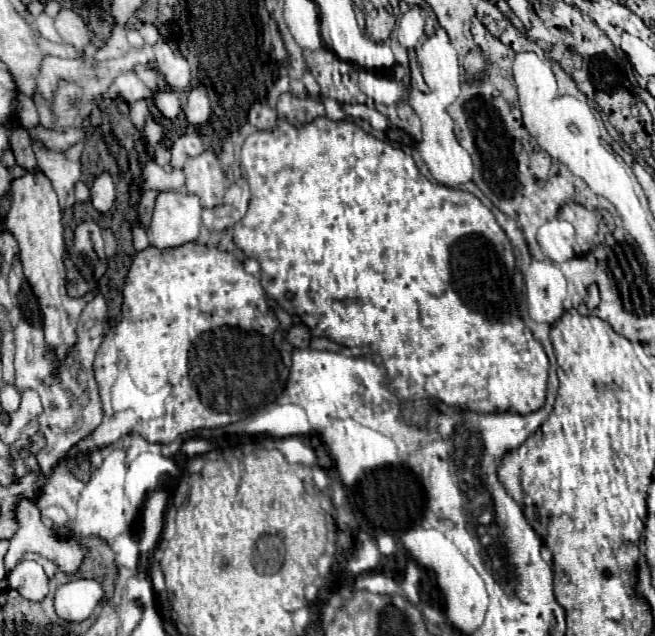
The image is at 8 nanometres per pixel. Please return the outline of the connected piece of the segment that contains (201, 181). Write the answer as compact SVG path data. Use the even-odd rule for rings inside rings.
M203 152L195 158L189 158L183 166L185 186L189 194L197 194L203 208L215 208L221 204L221 198L227 190L225 172L213 152Z

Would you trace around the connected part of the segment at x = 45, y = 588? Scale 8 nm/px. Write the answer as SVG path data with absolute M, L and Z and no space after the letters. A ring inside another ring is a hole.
M35 558L21 559L9 574L9 586L27 600L43 600L49 592L49 578Z

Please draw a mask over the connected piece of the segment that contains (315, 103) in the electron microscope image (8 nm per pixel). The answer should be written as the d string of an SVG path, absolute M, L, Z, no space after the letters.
M283 94L277 102L277 114L281 118L285 116L289 124L301 128L301 126L309 124L311 120L325 116L325 108L323 108L321 100L313 100L309 96L295 98L291 94Z

